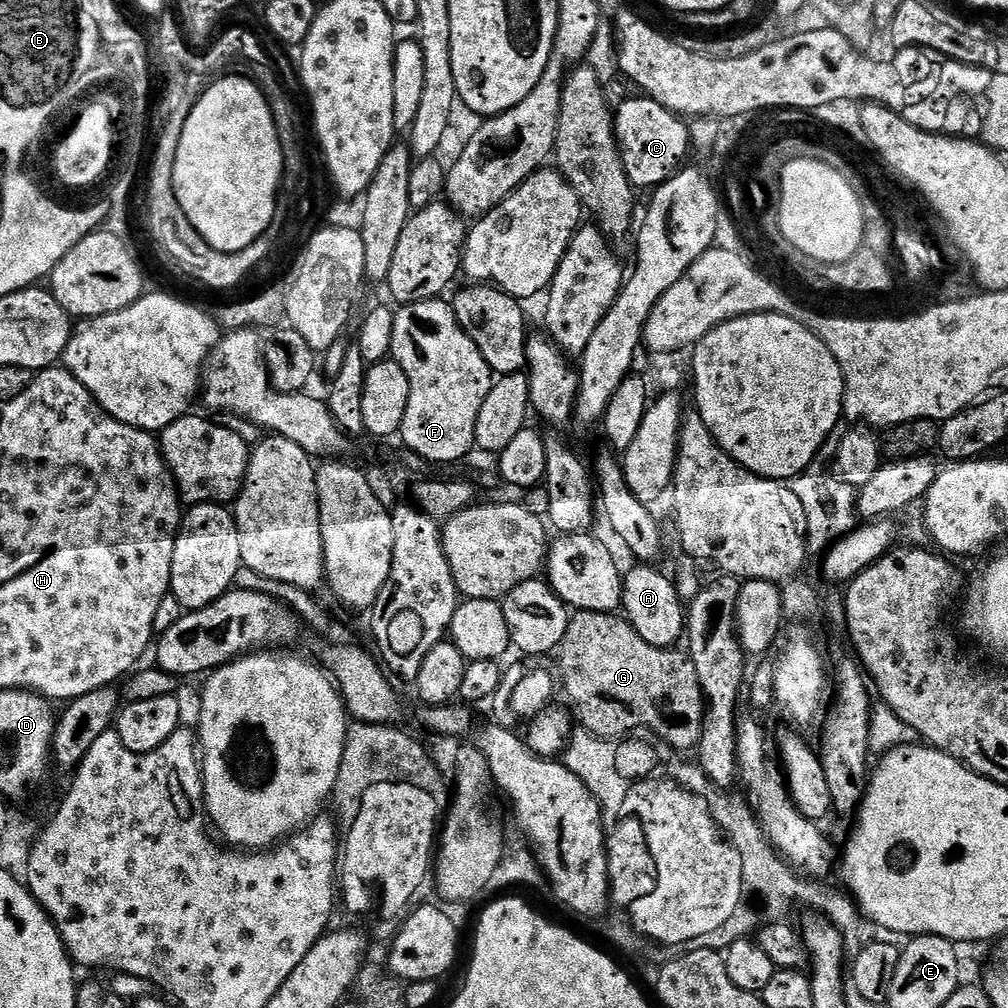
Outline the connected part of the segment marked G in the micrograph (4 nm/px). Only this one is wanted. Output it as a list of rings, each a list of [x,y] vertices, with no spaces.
[[[577,611],[568,621],[564,643],[558,649],[559,656],[562,692],[572,703],[570,712],[575,723],[585,732],[595,737],[613,738],[636,728],[648,728],[658,741],[664,741],[680,754],[688,754],[686,752],[699,745],[704,729],[704,691],[698,682],[698,670],[694,670],[694,662],[687,651],[655,648],[642,642],[627,619],[619,615]]]

